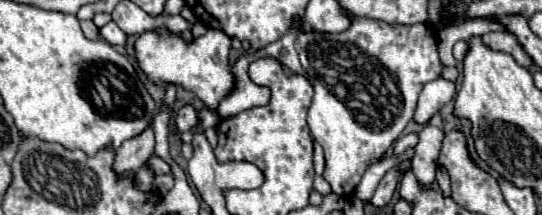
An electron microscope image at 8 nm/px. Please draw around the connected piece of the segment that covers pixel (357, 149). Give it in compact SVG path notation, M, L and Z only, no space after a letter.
M298 16L280 40L270 42L260 50L246 52L230 64L234 86L214 110L220 118L234 116L250 106L268 104L270 90L254 86L250 78L246 78L246 66L262 56L278 58L278 62L288 66L292 72L302 74L312 82L314 98L308 114L308 128L312 138L324 148L324 178L342 198L354 196L354 188L364 170L374 160L380 160L400 138L402 130L414 116L422 86L436 80L444 68L436 50L436 32L426 24L406 26L374 18L358 18L348 30L326 34L302 30L302 18Z

